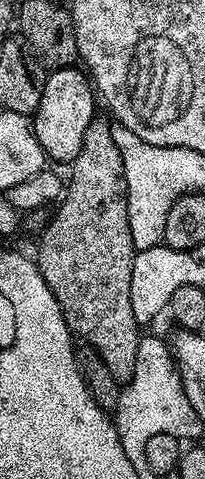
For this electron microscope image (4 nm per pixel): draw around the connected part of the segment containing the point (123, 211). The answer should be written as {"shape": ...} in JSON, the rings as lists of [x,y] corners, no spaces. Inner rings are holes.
{"shape":[[[102,118],[89,122],[81,150],[75,160],[70,161],[71,180],[66,181],[61,203],[54,209],[55,217],[47,224],[39,249],[33,252],[33,259],[39,266],[41,278],[49,286],[53,298],[63,311],[67,327],[80,341],[94,347],[113,372],[113,378],[120,382],[130,380],[137,362],[137,346],[141,339],[141,326],[135,317],[133,281],[135,278],[135,253],[133,234],[129,234],[127,217],[127,187],[123,177],[121,154],[117,142],[113,142],[112,125]]]}

